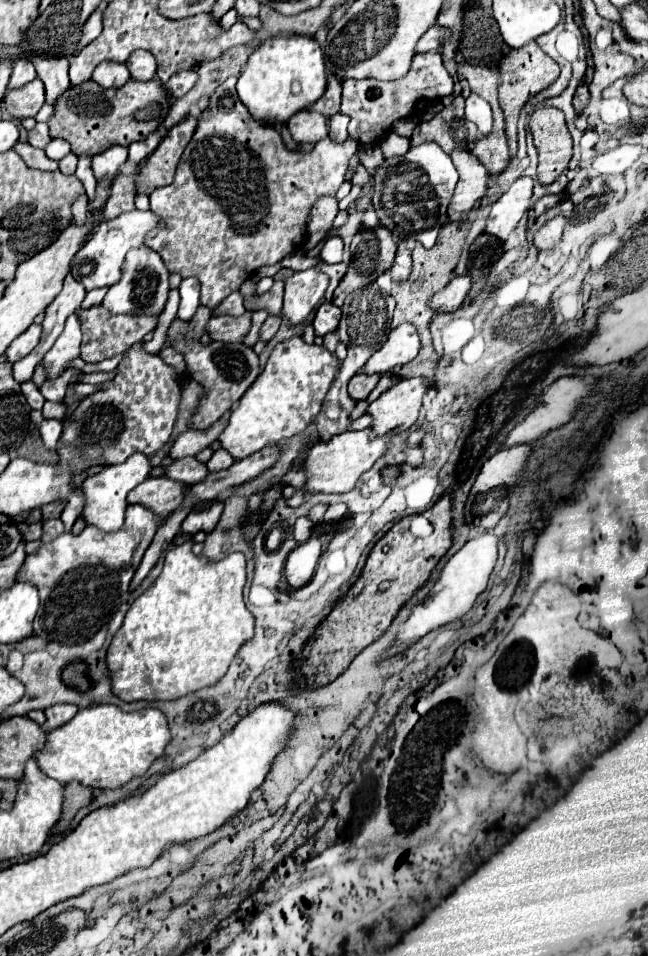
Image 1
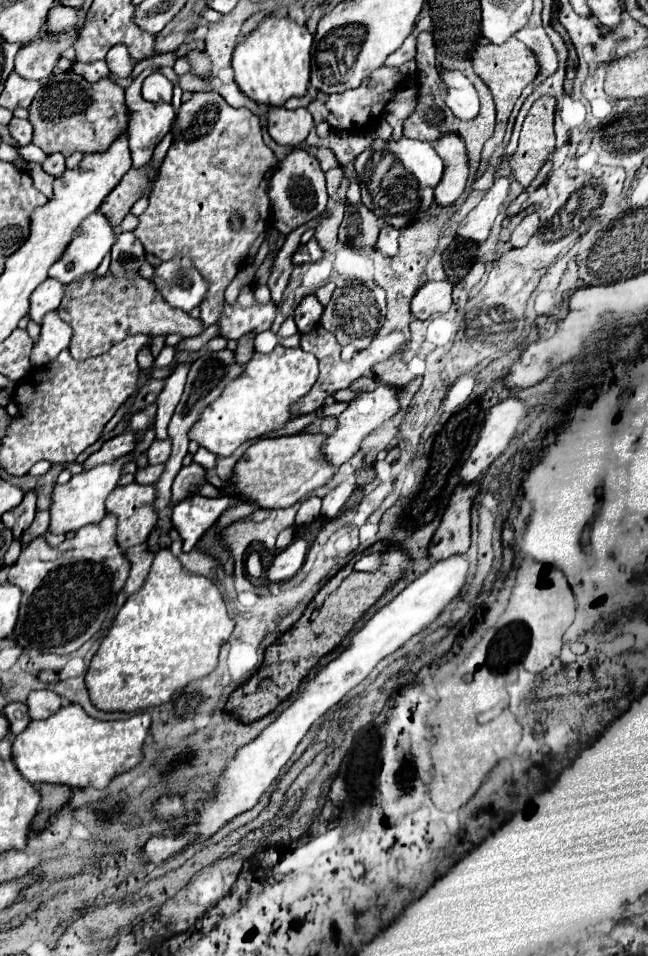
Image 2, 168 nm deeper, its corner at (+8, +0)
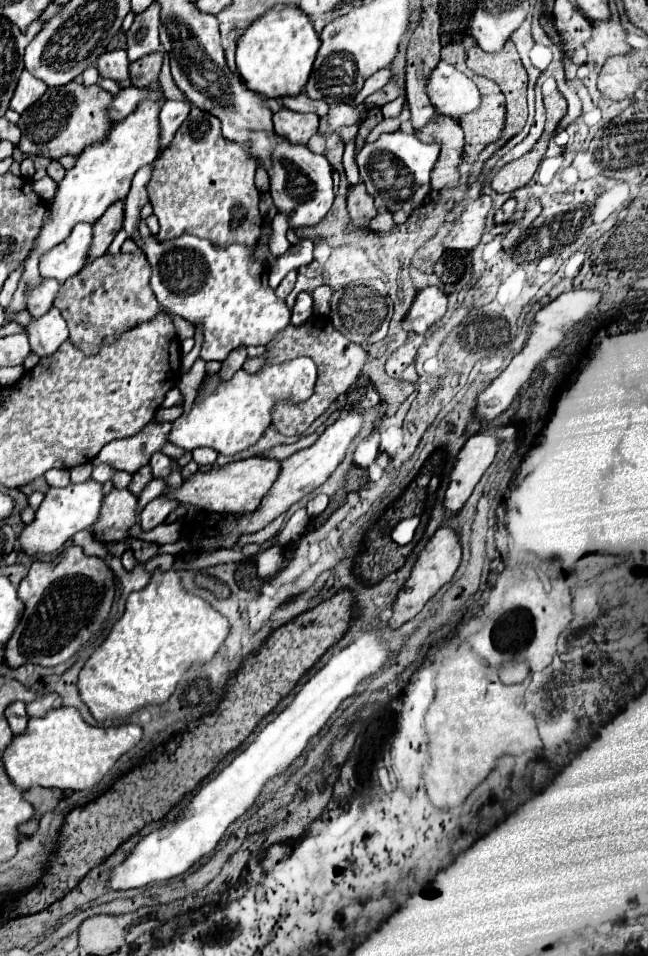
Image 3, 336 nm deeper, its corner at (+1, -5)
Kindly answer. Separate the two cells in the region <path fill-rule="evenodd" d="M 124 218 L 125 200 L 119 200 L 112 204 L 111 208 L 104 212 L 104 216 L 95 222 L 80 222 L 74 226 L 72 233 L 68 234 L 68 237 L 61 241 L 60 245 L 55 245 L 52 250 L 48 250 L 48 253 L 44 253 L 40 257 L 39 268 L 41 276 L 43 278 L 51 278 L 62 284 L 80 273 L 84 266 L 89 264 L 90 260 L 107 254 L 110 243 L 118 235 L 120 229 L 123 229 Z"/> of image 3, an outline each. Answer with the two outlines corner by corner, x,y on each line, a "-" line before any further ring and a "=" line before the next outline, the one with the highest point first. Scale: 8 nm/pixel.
125,200
116,201
104,216
93,222
93,240
90,249
91,260
107,254
114,237
123,229
125,218
=
80,222
68,237
55,245
48,253
40,257
40,273
43,278
51,278
58,283
80,273
84,266
89,264
90,249
93,240
93,224
91,222

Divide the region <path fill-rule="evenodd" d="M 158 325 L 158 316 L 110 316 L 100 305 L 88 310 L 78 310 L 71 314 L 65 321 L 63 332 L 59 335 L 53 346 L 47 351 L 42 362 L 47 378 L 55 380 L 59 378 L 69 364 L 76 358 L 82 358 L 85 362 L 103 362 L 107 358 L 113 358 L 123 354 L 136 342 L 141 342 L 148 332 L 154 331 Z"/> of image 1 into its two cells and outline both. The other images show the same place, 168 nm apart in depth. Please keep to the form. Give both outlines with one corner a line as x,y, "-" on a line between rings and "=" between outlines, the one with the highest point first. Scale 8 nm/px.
100,305
88,310
78,310
77,316
82,328
82,344
80,358
85,362
103,362
123,354
136,342
141,342
148,332
154,331
158,325
158,316
110,316
=
77,313
71,314
65,321
63,332
59,335
53,346
47,351
42,362
47,378
59,378
69,364
80,357
82,344
82,328

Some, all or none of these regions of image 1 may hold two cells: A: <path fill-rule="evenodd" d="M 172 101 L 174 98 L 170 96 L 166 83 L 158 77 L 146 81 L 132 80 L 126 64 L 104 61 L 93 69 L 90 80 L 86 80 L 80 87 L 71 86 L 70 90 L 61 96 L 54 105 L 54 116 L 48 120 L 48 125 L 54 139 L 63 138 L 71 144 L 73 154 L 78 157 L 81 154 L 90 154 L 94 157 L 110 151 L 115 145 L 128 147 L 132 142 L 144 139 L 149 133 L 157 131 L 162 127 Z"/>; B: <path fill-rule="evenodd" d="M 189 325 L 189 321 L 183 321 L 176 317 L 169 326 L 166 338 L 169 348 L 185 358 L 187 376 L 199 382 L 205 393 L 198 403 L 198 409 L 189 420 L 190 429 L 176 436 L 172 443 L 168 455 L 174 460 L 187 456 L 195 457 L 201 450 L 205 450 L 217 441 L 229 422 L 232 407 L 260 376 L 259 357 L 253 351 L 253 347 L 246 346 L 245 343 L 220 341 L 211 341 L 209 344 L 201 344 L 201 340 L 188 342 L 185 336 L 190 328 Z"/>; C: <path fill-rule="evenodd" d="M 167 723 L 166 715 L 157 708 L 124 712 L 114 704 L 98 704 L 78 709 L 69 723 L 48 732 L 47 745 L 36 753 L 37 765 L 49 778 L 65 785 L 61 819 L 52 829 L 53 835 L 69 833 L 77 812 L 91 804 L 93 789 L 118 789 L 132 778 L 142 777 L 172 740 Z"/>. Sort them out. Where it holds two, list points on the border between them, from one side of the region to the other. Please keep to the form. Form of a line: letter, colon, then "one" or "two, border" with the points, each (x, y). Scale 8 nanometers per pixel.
A: two, border (91, 79), (103, 88), (112, 89), (123, 86), (131, 80)
B: two, border (231, 409), (228, 408), (212, 424), (203, 429), (190, 429)
C: two, border (65, 785), (69, 781), (77, 781), (92, 789)

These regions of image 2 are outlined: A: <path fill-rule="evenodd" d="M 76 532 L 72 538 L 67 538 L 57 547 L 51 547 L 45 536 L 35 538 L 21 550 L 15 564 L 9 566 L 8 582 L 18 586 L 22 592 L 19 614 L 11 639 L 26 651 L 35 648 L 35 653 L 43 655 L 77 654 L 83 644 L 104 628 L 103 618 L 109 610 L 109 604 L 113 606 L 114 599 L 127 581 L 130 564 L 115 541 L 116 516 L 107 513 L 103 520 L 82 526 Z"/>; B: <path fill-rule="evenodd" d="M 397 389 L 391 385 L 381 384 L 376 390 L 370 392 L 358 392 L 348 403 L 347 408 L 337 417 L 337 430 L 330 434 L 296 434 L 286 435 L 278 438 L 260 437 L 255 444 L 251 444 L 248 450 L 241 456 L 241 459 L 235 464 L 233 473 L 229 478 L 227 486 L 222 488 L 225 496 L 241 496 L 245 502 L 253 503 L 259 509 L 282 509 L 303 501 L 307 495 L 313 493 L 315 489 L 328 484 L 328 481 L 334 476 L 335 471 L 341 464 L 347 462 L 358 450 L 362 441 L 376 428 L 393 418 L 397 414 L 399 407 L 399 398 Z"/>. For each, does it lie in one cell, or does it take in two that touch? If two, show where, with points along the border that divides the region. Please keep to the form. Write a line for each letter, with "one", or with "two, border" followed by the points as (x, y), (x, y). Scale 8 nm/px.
A: one
B: two, border (327, 435), (320, 446), (320, 451), (329, 463), (337, 467)

